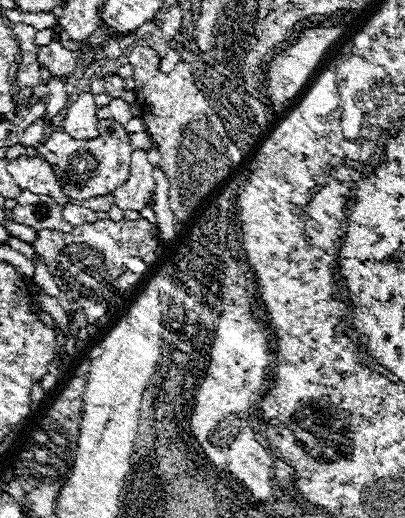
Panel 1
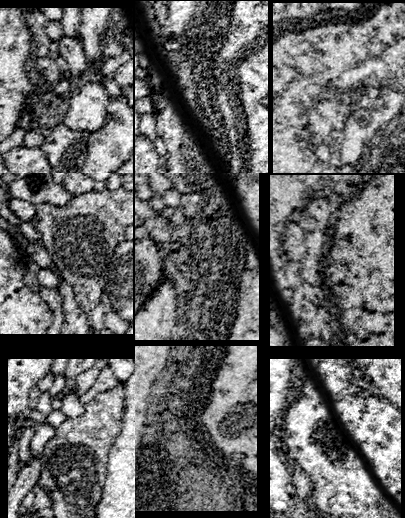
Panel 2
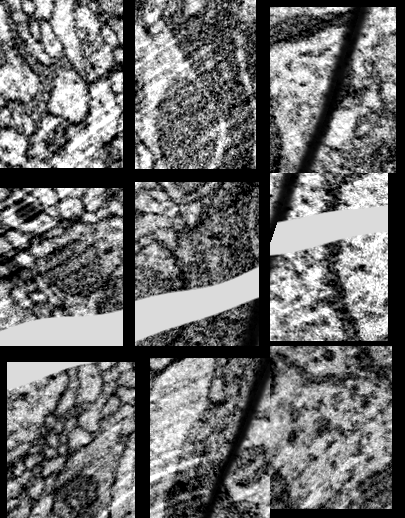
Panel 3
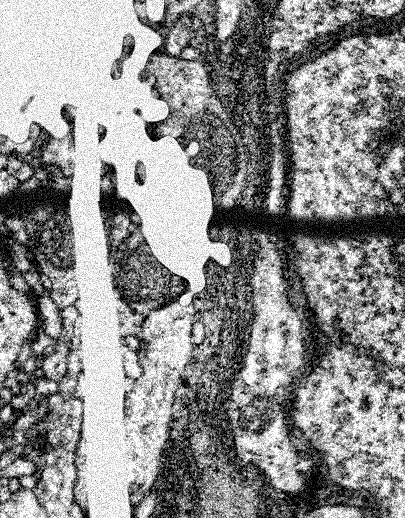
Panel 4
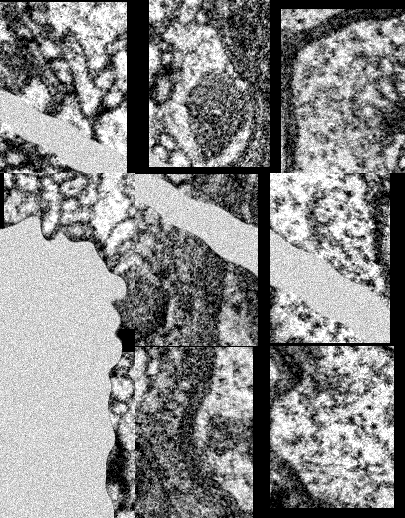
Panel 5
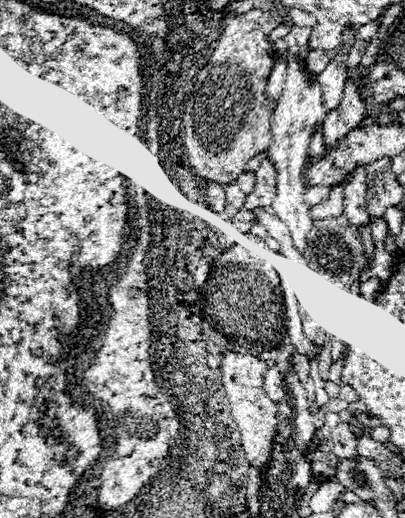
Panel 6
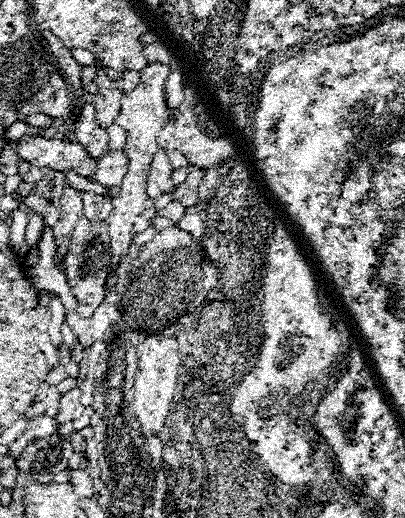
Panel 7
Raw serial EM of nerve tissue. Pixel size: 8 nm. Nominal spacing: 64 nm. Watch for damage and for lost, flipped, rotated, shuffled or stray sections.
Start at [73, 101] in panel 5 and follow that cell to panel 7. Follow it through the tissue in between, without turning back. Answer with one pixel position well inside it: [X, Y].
[90, 134]

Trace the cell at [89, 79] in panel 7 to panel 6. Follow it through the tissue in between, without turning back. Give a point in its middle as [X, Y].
[357, 50]

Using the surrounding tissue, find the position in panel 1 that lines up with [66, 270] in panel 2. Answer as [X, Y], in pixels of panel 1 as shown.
[72, 299]

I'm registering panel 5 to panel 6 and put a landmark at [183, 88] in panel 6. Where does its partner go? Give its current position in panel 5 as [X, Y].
[257, 87]

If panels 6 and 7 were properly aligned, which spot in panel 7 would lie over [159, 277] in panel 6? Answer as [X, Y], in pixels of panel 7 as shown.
[252, 255]

